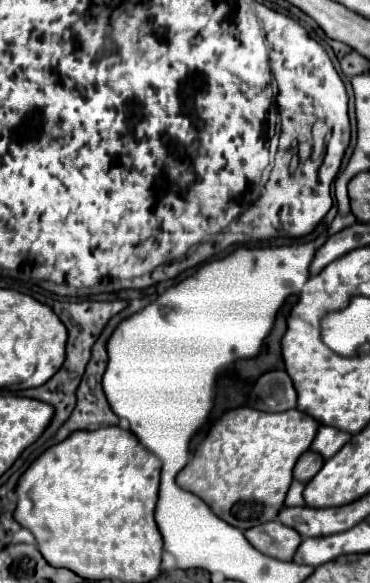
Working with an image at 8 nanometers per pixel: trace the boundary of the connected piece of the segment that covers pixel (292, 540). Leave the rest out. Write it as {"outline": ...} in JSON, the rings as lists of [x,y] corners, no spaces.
{"outline":[[[278,520],[268,524],[258,524],[256,528],[246,530],[244,536],[262,554],[268,554],[284,562],[290,562],[294,558],[298,544],[302,542],[302,536],[296,530],[292,530],[286,524],[280,524]]]}

